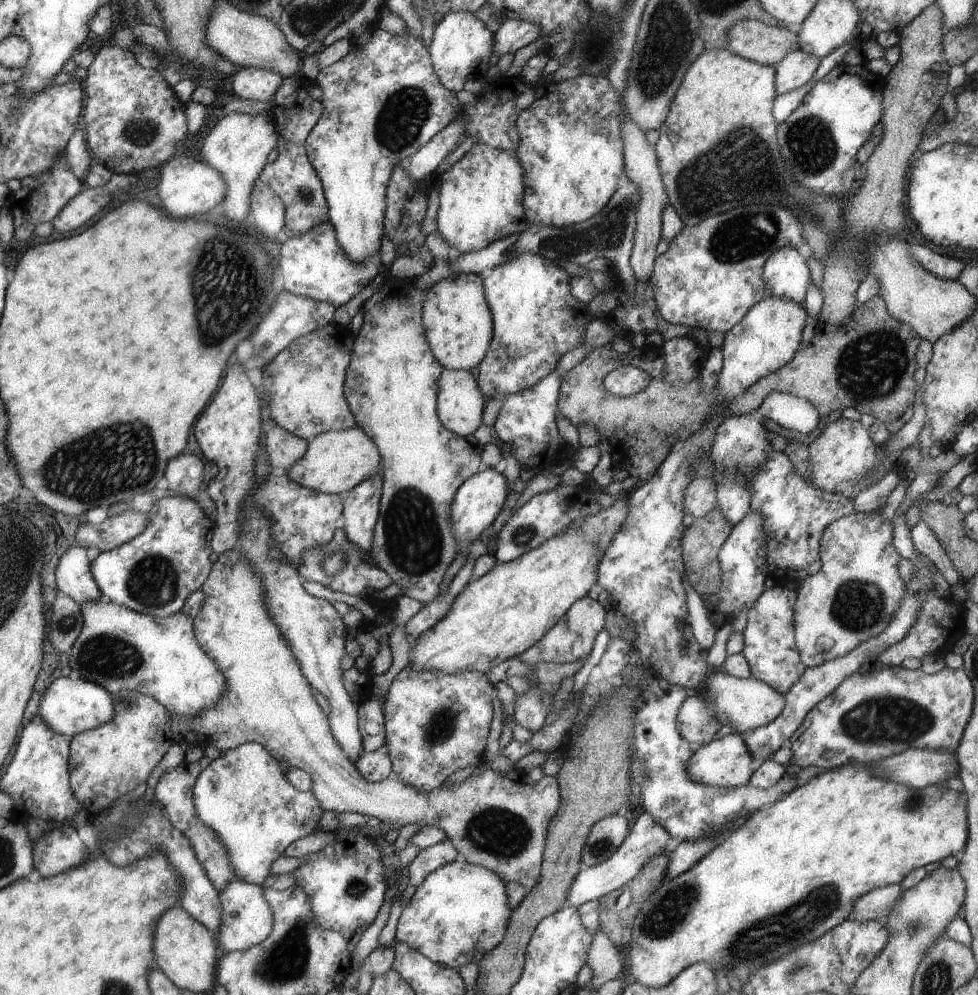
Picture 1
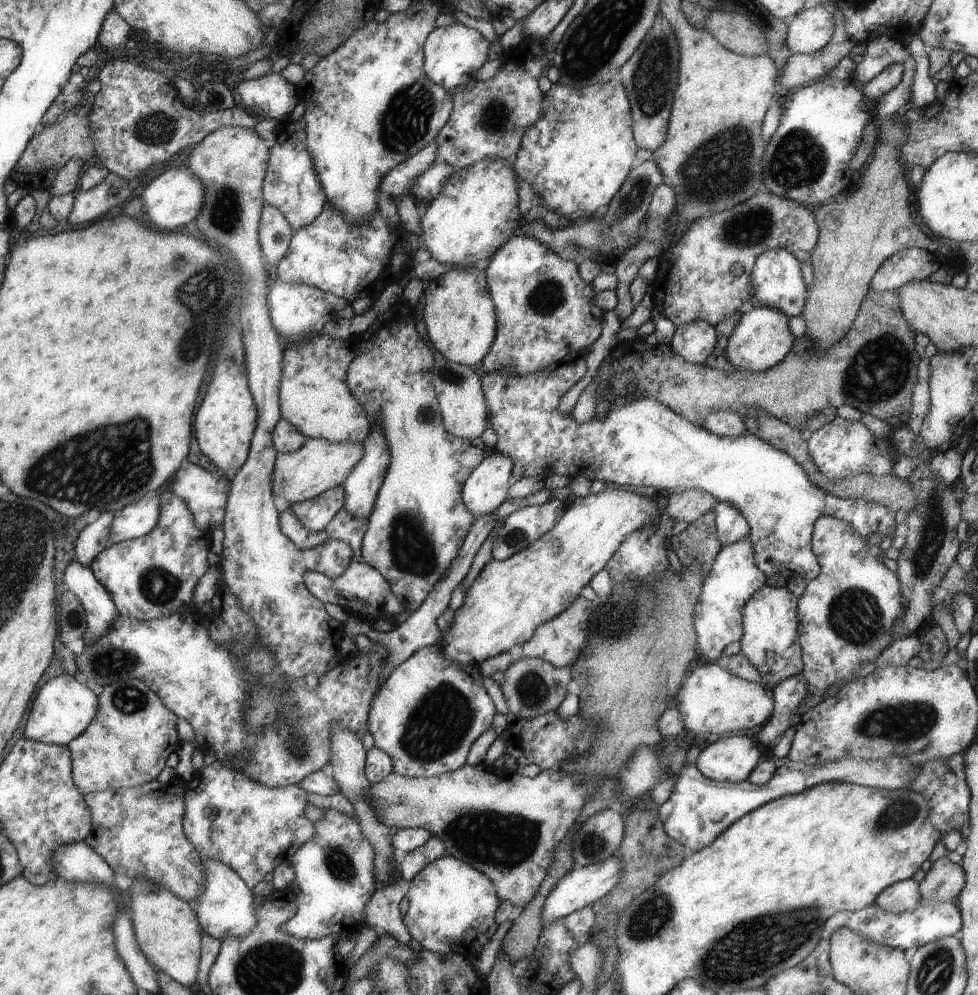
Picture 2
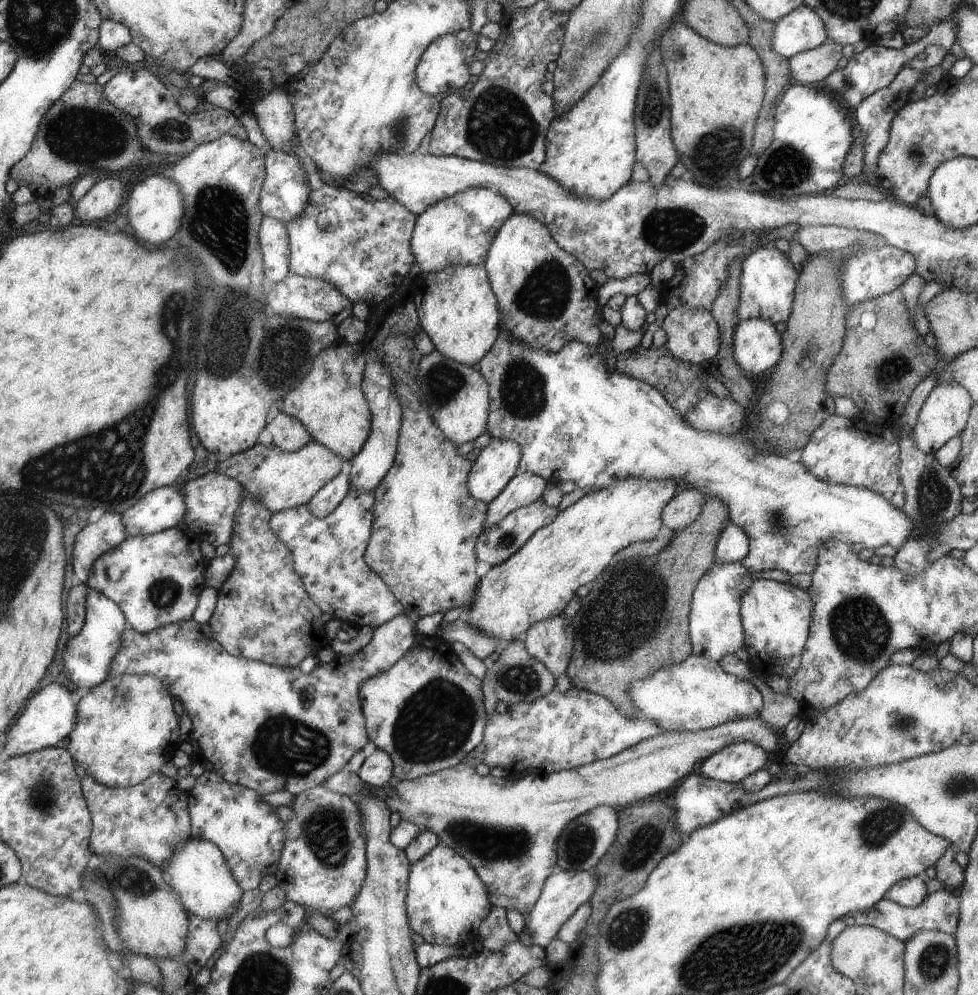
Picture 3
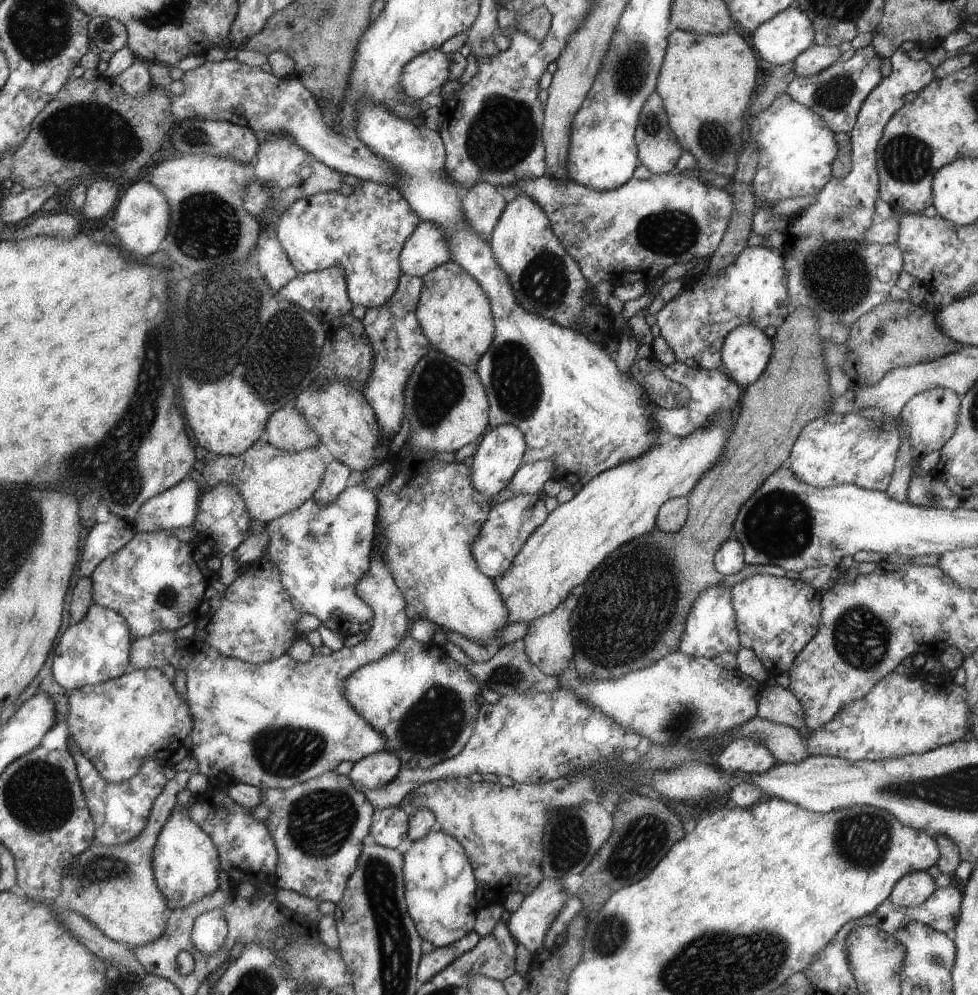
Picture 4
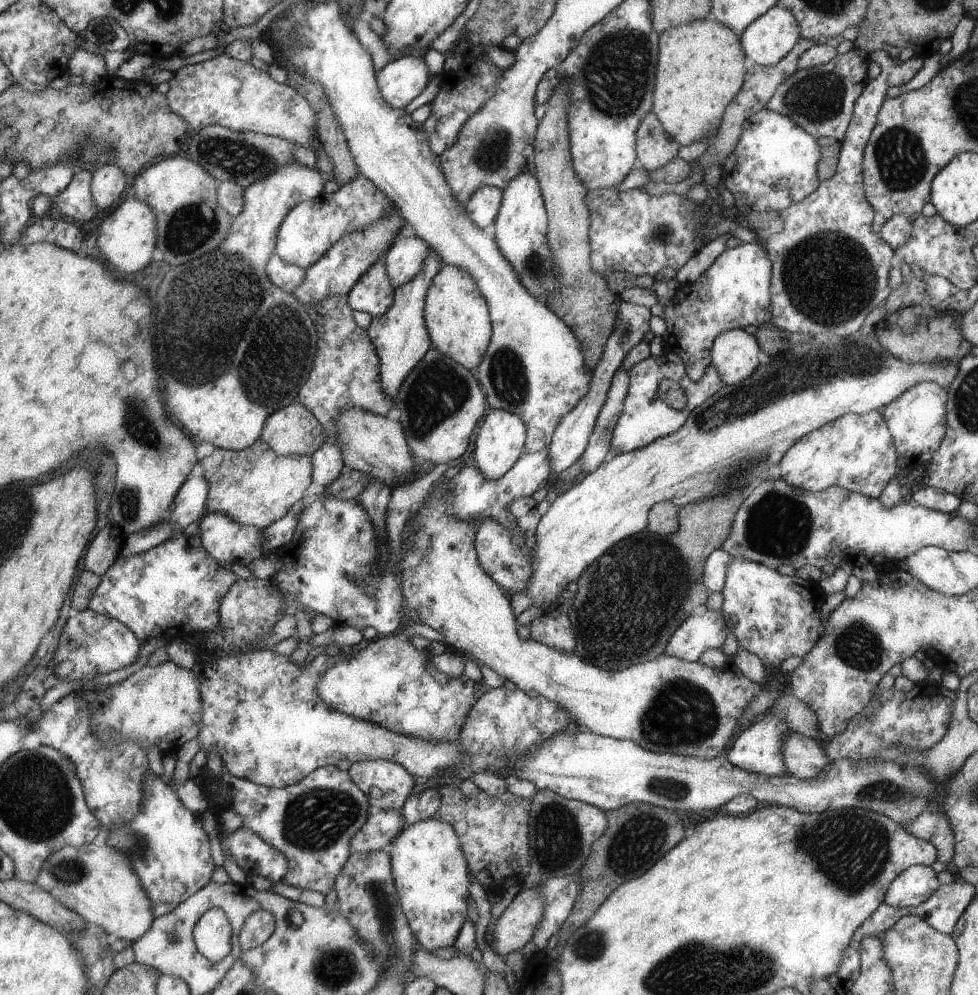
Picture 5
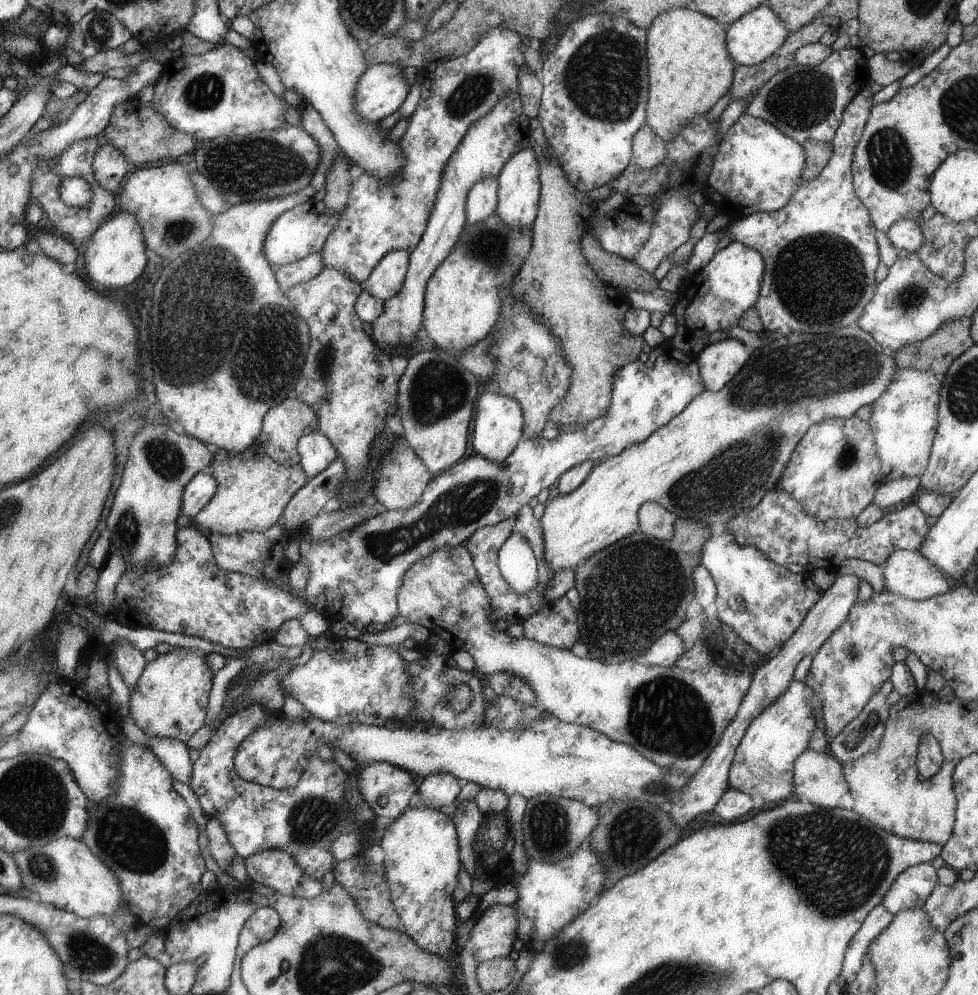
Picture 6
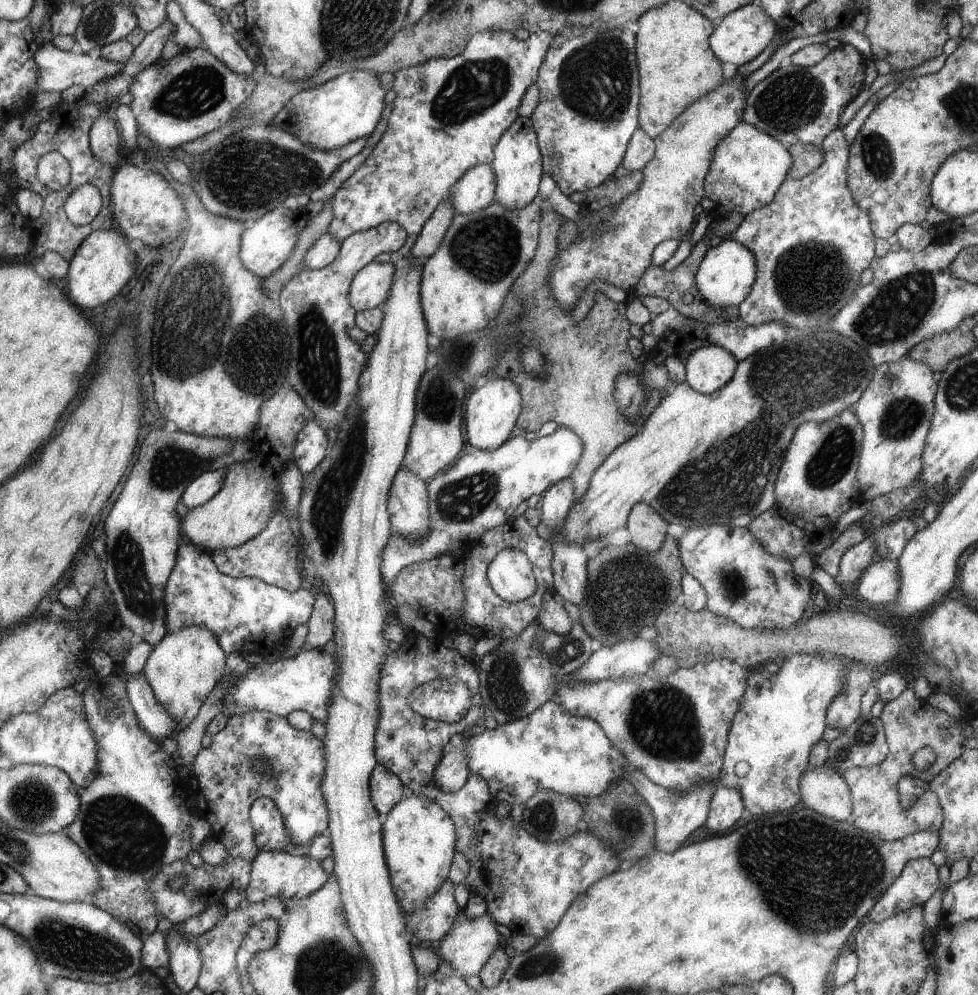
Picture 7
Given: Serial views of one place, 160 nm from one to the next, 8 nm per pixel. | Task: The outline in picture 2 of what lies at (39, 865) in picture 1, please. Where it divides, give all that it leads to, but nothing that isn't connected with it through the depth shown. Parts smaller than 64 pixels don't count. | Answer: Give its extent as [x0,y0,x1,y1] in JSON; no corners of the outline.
[51,840,118,890]

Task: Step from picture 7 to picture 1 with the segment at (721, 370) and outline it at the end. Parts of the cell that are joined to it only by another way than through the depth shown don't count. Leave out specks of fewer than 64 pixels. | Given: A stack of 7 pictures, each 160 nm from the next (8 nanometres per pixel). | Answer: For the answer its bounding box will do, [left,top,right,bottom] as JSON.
[716,296,808,404]

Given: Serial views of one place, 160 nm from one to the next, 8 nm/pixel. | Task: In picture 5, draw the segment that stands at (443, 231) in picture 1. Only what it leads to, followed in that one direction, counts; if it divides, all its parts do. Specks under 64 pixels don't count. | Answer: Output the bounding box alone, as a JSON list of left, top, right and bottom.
[385,184,503,288]

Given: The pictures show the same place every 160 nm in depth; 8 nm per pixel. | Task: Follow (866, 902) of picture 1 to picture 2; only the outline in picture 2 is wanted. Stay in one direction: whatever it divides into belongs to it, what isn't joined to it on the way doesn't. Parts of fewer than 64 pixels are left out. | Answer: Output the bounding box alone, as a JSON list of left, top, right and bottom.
[875,878,921,912]

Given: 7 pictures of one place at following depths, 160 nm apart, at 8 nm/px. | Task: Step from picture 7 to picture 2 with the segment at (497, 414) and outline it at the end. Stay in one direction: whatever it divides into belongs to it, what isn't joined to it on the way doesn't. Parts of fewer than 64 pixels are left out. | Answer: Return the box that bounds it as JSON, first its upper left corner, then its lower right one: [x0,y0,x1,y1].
[462,451,515,516]

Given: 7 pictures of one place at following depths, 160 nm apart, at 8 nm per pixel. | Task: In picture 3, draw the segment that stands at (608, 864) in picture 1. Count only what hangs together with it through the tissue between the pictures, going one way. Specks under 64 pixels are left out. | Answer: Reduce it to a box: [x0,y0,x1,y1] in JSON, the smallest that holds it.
[525,869,599,949]

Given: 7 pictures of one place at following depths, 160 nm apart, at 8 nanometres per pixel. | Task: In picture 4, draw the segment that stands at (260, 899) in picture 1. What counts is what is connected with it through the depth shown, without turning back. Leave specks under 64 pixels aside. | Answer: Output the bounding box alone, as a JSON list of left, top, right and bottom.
[153,808,221,911]

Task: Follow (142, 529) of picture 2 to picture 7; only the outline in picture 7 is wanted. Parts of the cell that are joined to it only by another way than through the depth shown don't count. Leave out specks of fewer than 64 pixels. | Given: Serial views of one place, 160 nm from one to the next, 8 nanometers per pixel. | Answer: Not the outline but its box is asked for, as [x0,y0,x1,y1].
[183,471,223,509]

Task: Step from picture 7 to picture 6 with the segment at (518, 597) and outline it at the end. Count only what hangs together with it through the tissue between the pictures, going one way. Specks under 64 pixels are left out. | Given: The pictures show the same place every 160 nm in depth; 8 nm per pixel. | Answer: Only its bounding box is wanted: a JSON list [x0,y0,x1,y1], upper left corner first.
[498,532,539,594]

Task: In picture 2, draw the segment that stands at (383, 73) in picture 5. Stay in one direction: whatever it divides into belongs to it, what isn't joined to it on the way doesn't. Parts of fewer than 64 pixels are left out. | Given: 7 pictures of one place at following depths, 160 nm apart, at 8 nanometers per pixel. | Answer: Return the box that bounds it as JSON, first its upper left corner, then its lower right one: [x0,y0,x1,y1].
[423,23,488,90]

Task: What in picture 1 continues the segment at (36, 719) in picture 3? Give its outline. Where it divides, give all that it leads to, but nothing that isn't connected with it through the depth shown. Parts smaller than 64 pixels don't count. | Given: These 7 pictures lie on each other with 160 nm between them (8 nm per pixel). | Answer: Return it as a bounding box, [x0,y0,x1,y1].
[38,676,116,738]

